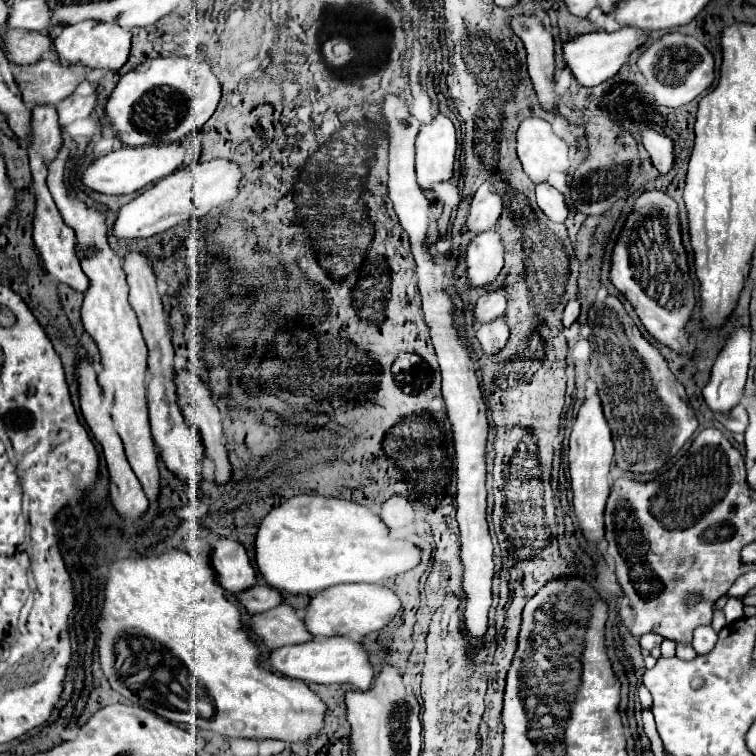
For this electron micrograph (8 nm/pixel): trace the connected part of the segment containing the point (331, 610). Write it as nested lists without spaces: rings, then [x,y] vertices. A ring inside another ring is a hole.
[[[339,584],[311,596],[303,622],[315,638],[339,634],[367,636],[371,632],[385,628],[397,614],[399,606],[401,606],[399,598],[381,584]]]

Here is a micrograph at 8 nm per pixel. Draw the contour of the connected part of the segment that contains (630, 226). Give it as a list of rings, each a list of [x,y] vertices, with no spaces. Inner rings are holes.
[[[653,188],[643,190],[635,198],[633,210],[629,212],[611,252],[609,280],[629,300],[645,330],[659,344],[677,354],[693,356],[695,340],[687,334],[685,324],[695,308],[695,284],[689,276],[687,252],[681,240],[679,206],[667,192]],[[663,216],[667,216],[665,232],[661,222]]]

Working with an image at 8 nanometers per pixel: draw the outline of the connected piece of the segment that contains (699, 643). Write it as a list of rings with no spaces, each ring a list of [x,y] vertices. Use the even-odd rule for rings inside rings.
[[[697,626],[695,632],[693,632],[693,648],[697,654],[703,654],[703,652],[709,652],[713,646],[715,646],[715,640],[717,640],[717,634],[713,632],[711,626]]]

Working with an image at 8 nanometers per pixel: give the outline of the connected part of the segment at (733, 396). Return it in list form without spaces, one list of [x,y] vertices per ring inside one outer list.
[[[737,326],[725,340],[723,348],[719,350],[711,370],[709,384],[703,388],[703,398],[713,412],[729,412],[733,406],[739,404],[749,370],[749,348],[751,348],[751,326]]]

